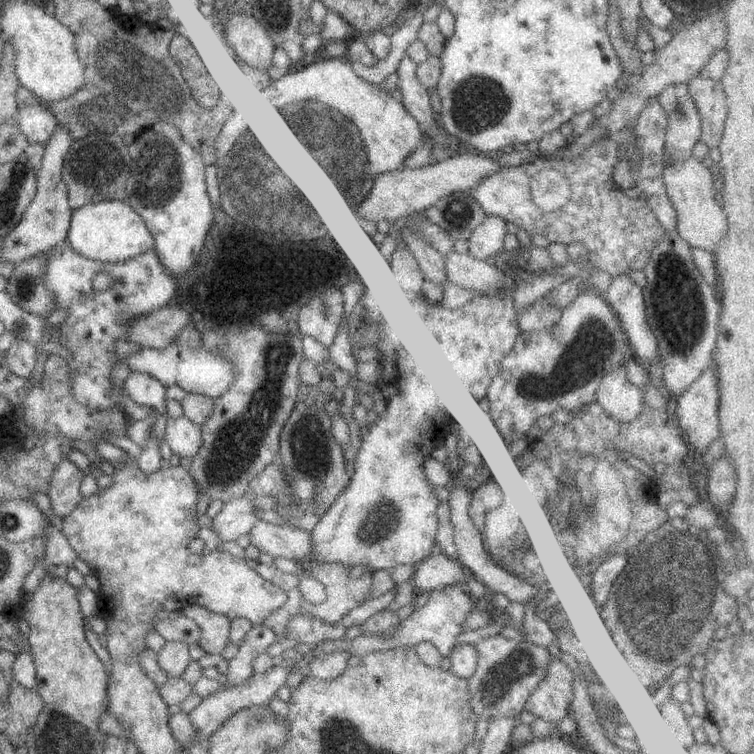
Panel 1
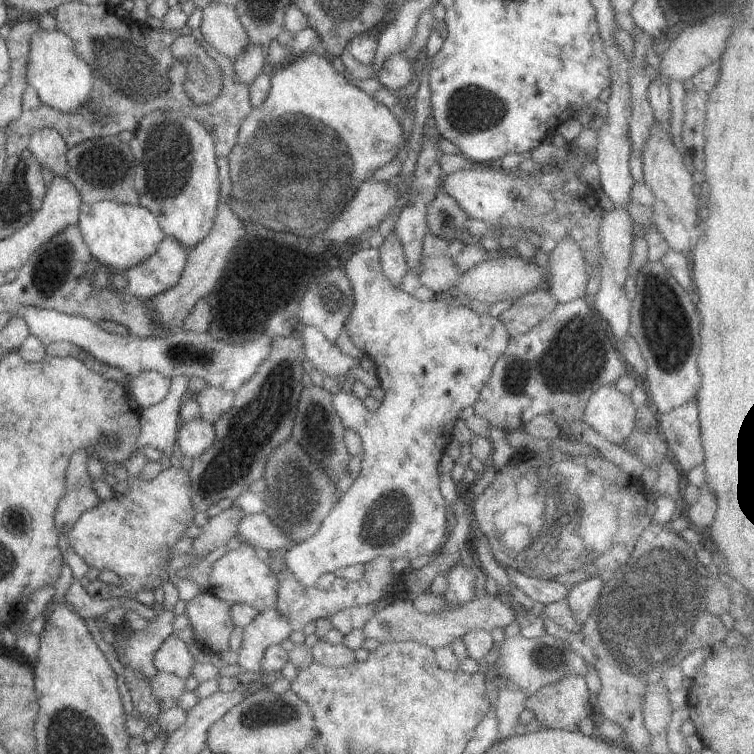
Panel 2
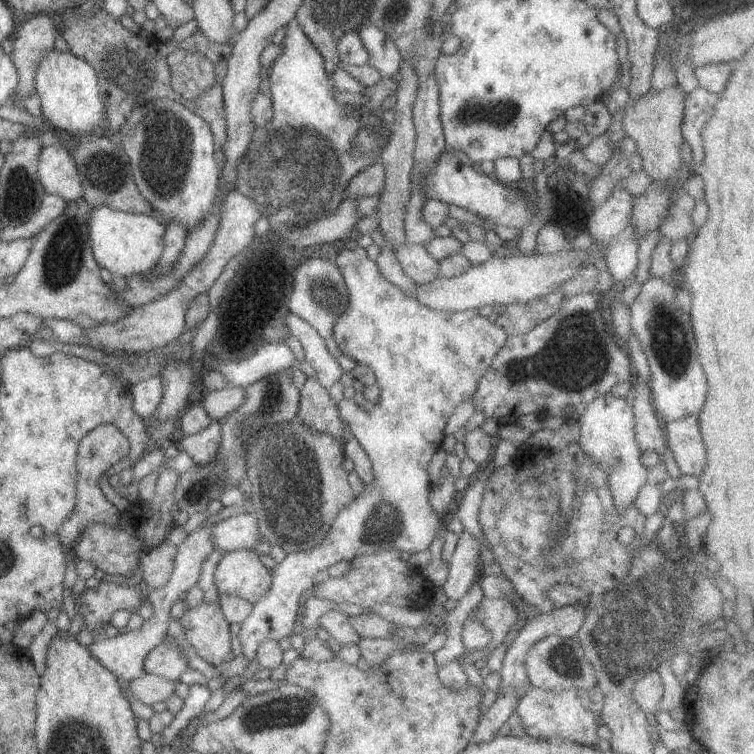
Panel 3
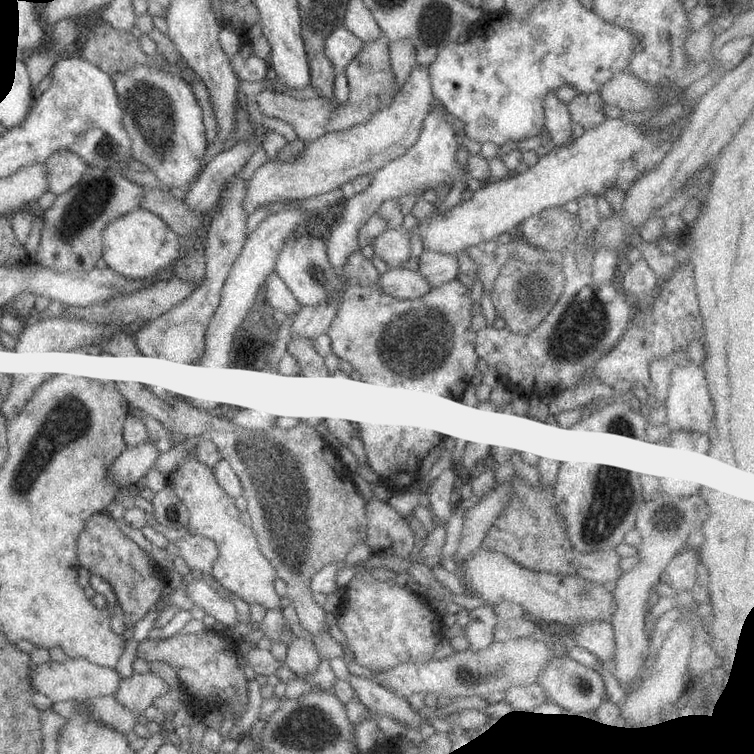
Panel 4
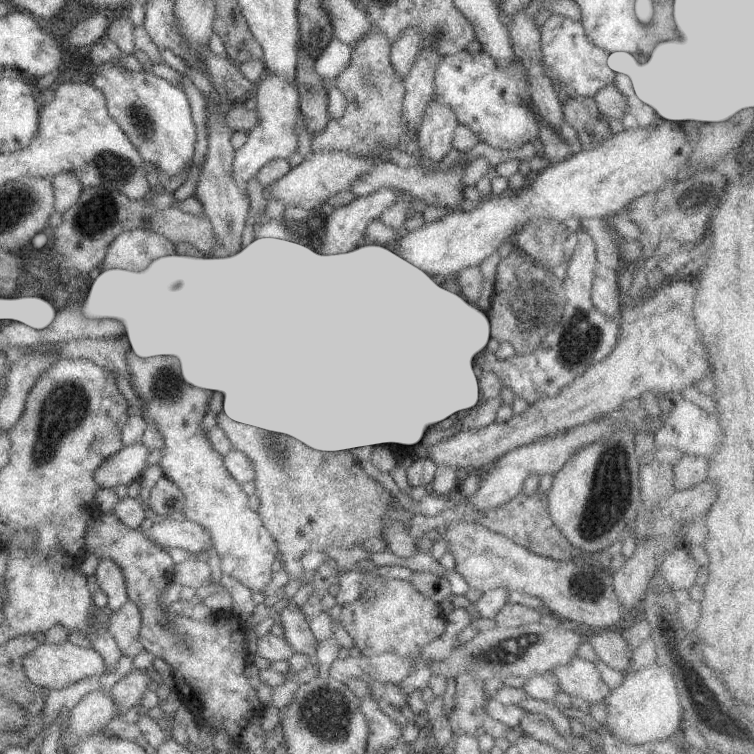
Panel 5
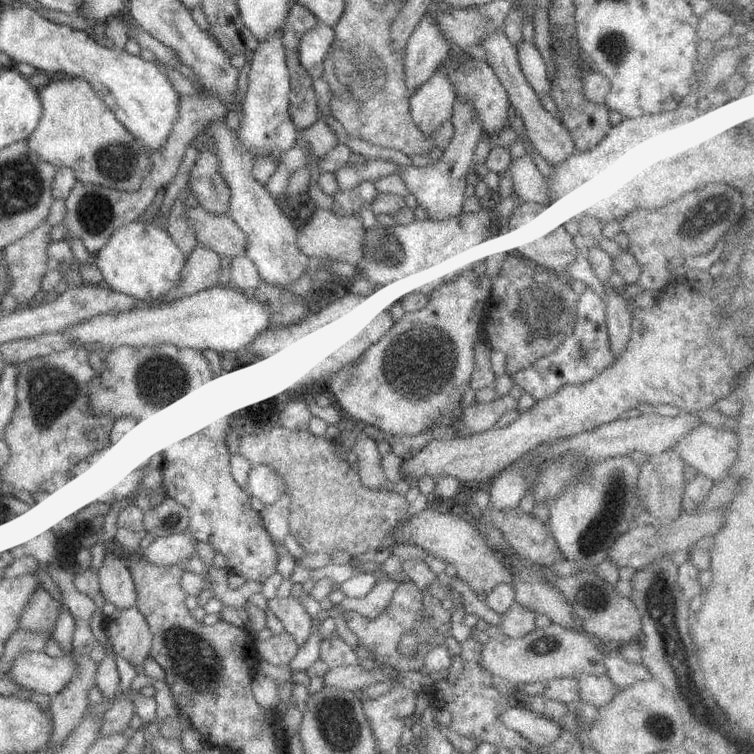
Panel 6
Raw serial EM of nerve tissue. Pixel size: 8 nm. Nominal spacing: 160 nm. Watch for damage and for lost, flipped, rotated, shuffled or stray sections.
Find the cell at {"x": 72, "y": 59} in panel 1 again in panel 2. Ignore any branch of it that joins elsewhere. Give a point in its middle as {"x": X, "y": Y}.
{"x": 63, "y": 82}

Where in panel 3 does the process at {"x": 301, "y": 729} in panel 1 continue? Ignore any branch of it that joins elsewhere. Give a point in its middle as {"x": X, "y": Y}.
{"x": 394, "y": 730}

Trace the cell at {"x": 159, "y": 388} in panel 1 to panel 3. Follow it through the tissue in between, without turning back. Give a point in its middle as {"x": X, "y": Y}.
{"x": 146, "y": 396}

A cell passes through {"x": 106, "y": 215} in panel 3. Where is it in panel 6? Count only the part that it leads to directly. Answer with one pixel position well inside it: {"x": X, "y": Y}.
{"x": 140, "y": 259}

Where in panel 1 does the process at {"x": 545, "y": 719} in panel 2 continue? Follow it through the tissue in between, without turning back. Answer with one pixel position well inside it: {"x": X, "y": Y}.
{"x": 550, "y": 701}

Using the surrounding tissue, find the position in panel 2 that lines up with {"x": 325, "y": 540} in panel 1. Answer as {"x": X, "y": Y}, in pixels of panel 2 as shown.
{"x": 338, "y": 532}

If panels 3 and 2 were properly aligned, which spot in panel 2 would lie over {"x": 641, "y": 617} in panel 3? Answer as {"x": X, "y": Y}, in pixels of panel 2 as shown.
{"x": 641, "y": 617}

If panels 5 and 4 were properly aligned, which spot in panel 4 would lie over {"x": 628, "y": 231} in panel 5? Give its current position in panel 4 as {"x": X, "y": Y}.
{"x": 631, "y": 214}

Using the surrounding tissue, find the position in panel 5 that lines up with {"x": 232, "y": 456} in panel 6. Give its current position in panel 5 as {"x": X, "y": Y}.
{"x": 222, "y": 438}

